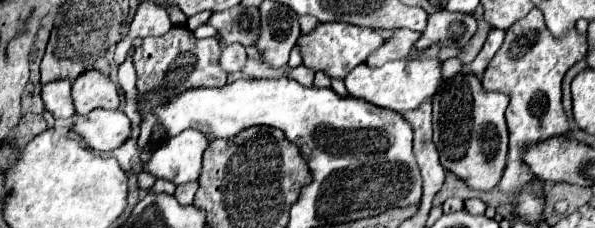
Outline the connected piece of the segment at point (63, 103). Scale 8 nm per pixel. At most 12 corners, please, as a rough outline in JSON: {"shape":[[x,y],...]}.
{"shape":[[71,82],[43,86],[43,104],[55,116],[75,116]]}

